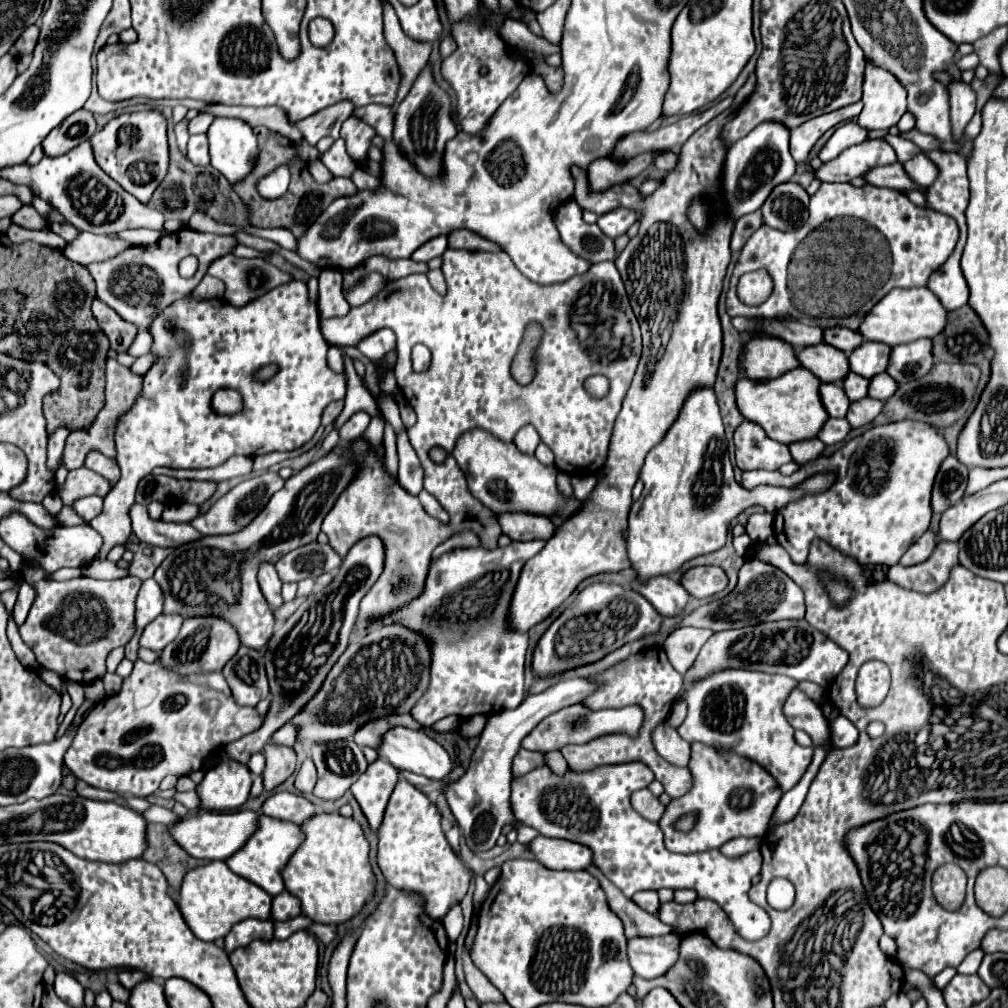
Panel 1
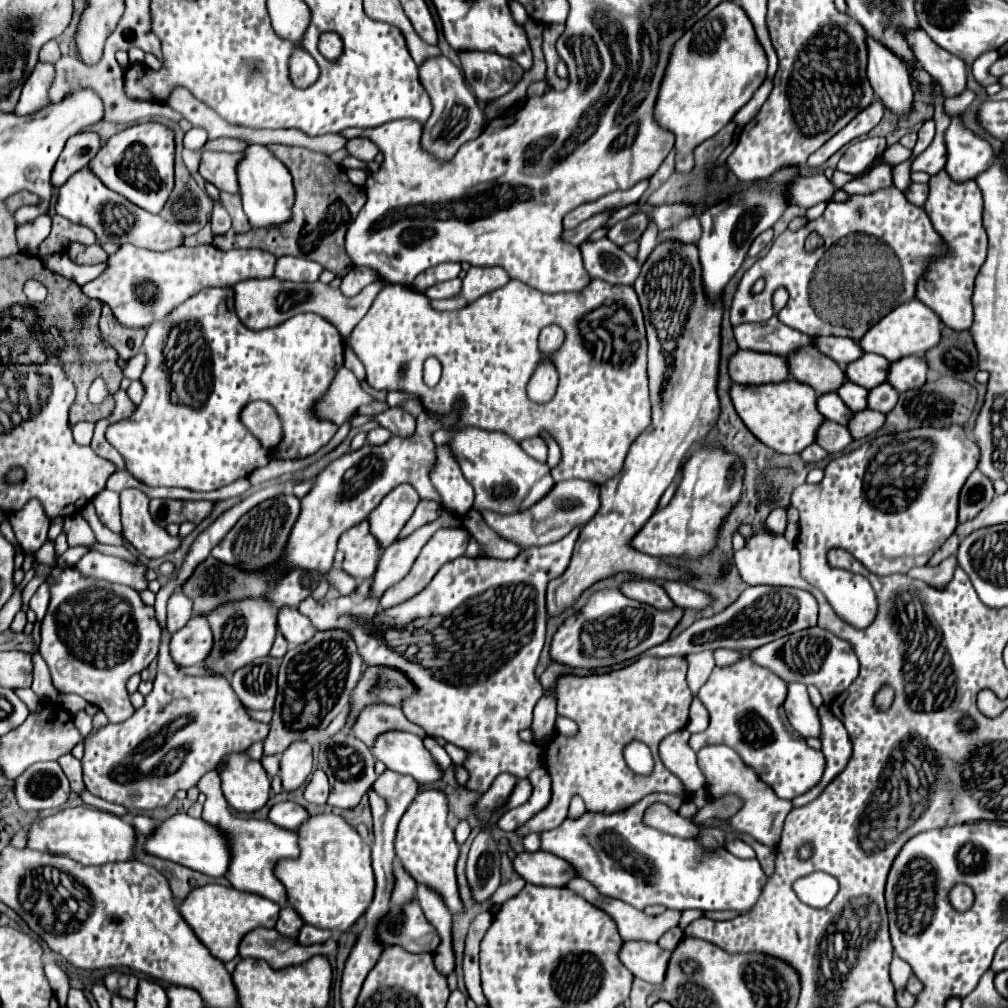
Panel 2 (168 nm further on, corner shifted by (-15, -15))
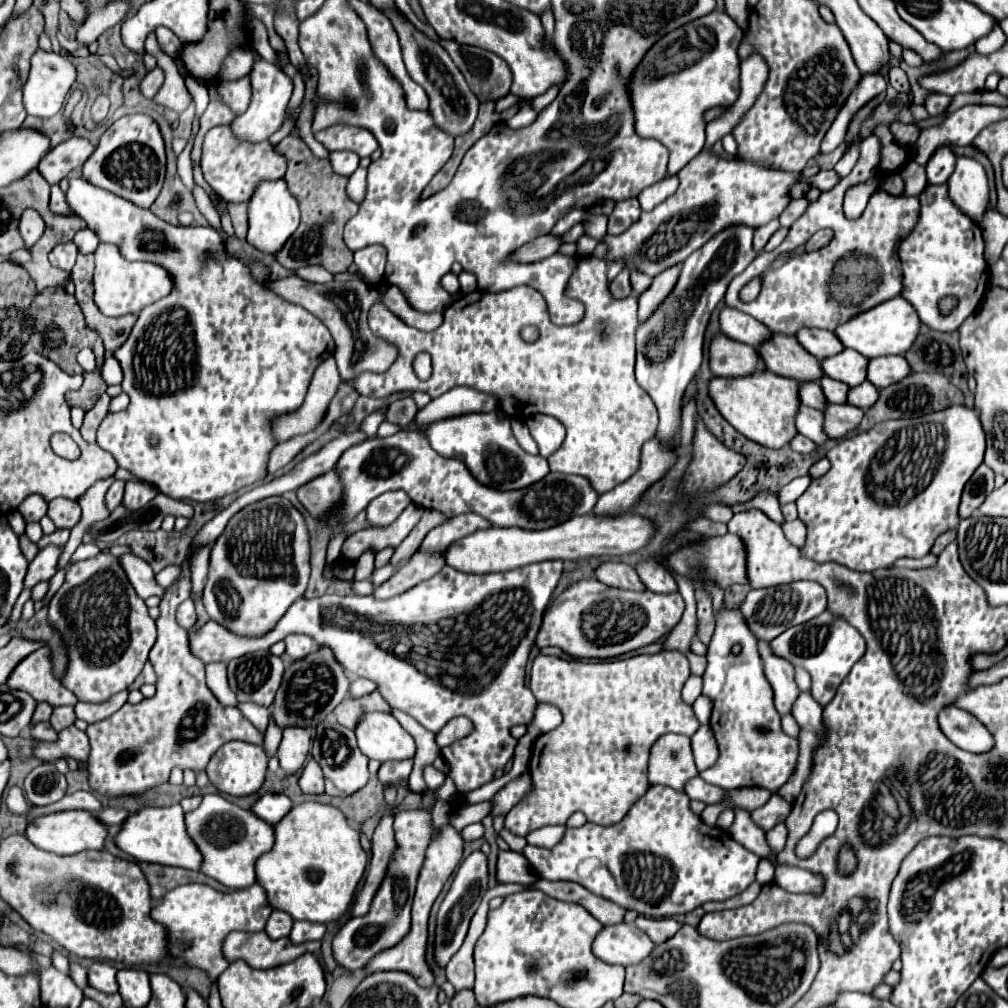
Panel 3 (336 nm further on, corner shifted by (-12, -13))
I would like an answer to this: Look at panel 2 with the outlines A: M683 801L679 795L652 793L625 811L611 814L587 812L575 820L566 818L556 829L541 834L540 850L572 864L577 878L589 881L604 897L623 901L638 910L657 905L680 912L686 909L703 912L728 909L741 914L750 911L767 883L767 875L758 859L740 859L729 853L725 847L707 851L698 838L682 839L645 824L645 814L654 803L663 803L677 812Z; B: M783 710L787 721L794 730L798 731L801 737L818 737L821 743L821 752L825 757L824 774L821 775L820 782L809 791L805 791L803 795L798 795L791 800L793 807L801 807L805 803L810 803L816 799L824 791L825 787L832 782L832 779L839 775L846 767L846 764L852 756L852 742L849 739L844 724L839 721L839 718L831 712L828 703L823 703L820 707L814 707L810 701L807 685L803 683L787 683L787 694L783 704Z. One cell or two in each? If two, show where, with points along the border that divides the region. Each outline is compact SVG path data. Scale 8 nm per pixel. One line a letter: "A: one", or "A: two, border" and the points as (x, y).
A: one
B: two, border (817, 708), (817, 716), (819, 718), (818, 737)

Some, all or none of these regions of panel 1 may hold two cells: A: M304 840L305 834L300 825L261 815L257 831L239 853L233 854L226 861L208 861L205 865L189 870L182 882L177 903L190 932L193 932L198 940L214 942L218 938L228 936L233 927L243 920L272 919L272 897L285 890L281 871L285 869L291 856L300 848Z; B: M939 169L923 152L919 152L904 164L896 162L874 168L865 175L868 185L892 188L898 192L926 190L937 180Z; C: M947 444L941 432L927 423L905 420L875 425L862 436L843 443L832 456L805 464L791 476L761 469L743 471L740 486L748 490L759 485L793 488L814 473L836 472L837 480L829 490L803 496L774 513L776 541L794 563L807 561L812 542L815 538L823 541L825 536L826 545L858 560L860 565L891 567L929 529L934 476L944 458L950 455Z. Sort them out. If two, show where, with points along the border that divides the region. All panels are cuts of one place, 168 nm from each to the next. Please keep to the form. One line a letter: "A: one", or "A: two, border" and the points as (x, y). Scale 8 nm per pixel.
A: two, border (226, 861), (226, 865), (232, 871), (249, 879), (271, 897)
B: two, border (903, 164), (902, 167), (908, 175), (926, 188)
C: one

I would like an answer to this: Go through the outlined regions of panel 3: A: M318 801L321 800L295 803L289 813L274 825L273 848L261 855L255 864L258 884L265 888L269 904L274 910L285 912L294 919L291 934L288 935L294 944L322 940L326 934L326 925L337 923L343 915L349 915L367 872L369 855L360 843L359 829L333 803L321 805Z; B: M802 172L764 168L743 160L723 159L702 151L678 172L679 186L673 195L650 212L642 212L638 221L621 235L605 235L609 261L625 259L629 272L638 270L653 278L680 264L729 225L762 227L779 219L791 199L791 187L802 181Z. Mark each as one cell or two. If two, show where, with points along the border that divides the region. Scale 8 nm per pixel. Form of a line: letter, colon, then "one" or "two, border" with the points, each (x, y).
A: two, border (294, 921), (308, 920), (325, 925)
B: one

